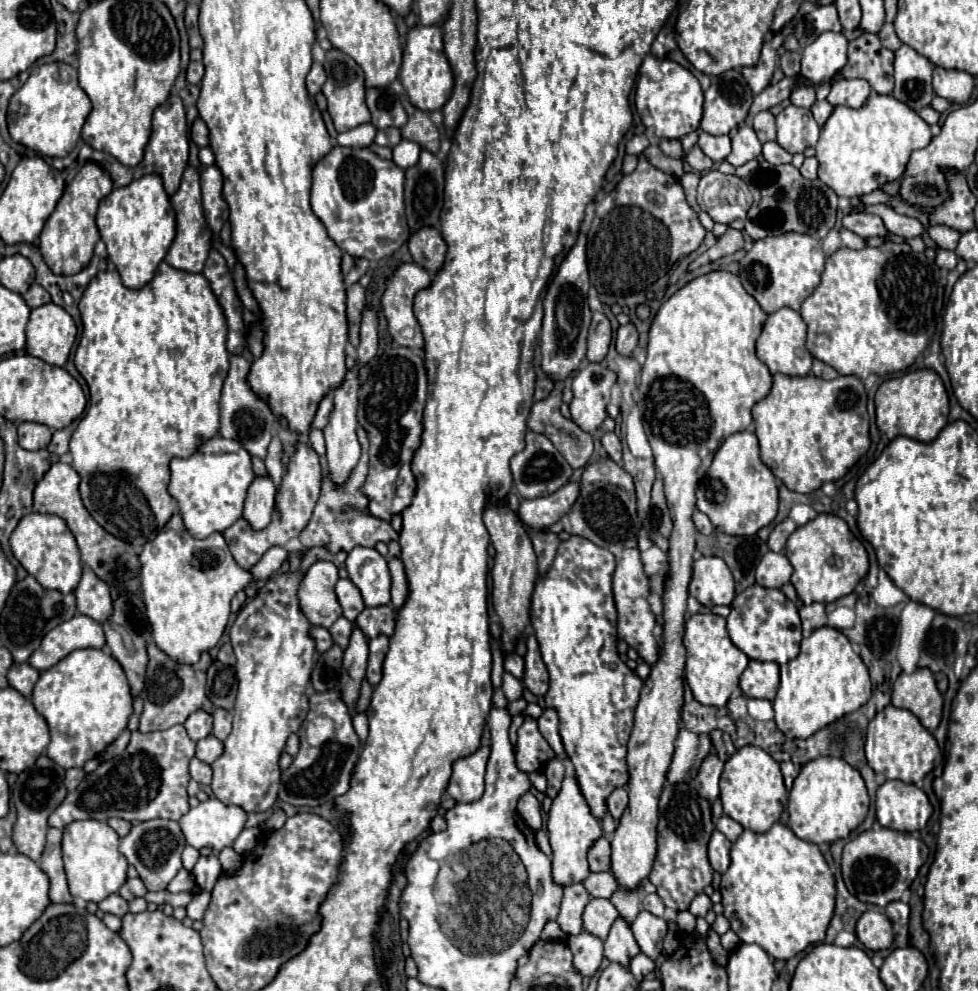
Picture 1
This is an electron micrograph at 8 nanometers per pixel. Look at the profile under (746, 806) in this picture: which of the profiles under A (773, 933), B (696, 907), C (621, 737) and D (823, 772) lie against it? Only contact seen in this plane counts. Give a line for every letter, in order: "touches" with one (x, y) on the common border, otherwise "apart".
A: touches (761, 832)
B: apart
C: apart
D: touches (787, 800)

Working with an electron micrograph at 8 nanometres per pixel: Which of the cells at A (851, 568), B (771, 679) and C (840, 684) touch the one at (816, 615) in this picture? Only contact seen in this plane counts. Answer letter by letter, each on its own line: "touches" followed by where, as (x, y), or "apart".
A: touches (816, 602)
B: apart
C: touches (813, 631)

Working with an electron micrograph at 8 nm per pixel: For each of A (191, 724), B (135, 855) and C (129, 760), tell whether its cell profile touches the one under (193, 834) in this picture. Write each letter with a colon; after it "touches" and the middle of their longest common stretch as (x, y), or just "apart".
A: apart
B: touches (181, 832)
C: touches (184, 813)

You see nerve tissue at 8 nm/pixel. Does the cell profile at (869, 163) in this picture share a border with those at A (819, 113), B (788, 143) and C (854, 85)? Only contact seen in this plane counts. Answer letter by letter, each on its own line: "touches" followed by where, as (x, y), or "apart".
A: touches (828, 117)
B: touches (818, 137)
C: touches (852, 107)

